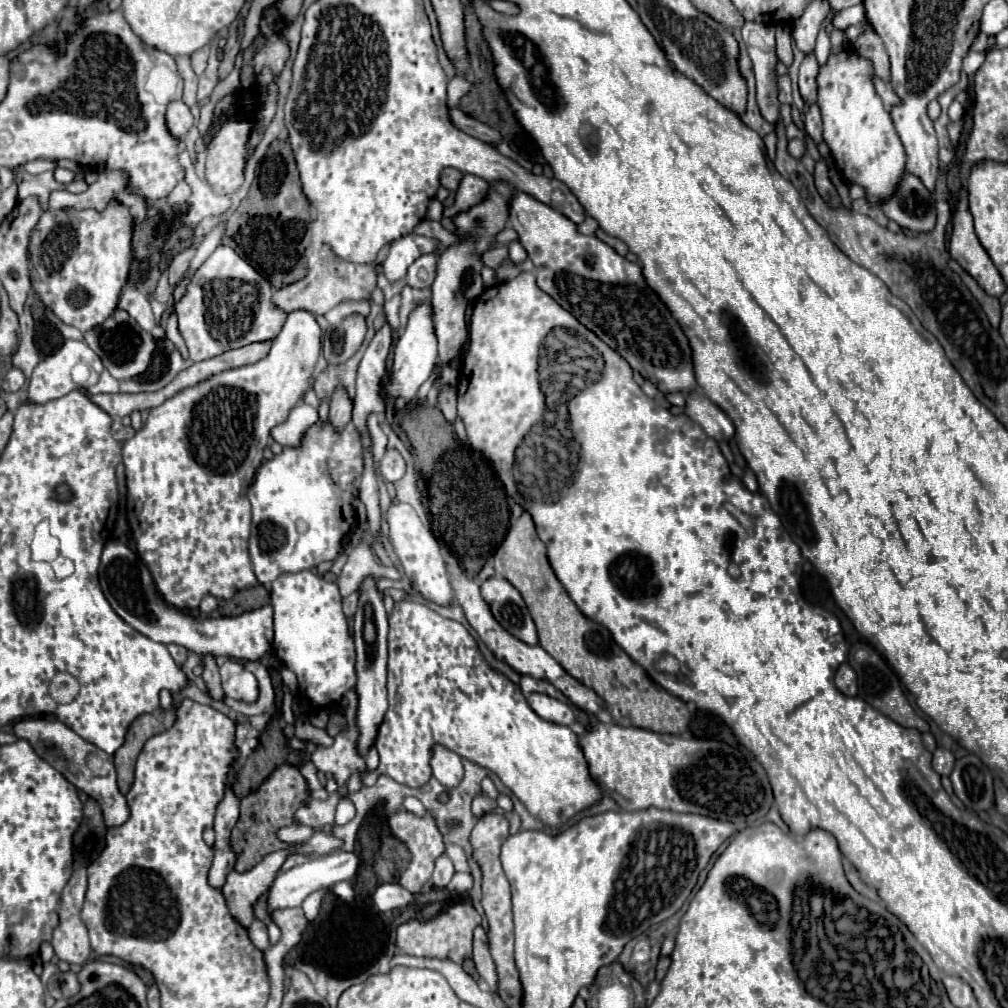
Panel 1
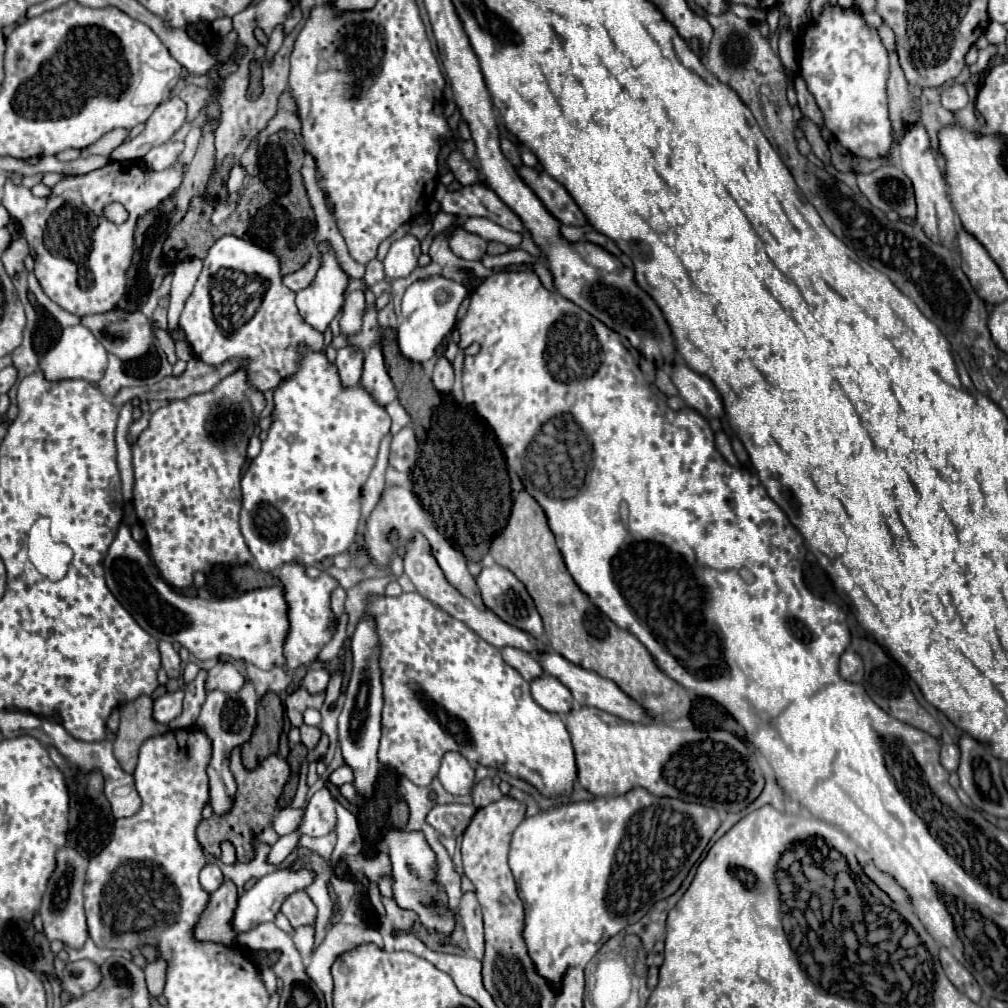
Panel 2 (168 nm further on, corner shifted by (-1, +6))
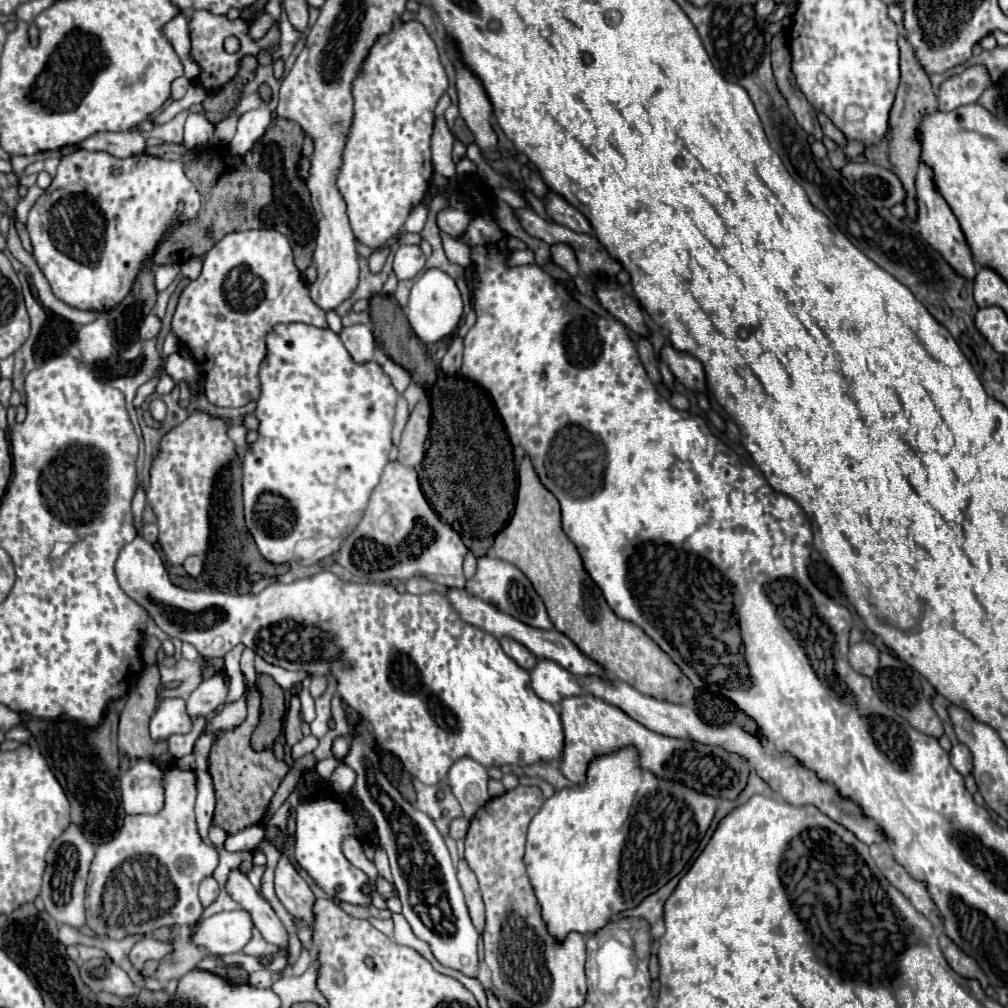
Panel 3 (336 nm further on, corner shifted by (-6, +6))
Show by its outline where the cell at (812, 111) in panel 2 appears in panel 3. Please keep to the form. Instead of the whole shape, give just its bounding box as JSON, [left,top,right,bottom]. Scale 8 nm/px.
[816,112,846,146]

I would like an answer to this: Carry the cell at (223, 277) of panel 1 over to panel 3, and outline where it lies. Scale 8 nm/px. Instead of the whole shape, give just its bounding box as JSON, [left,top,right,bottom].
[172,228,328,408]

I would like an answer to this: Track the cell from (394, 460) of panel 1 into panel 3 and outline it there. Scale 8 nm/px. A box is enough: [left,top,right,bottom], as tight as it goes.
[398,400,430,466]

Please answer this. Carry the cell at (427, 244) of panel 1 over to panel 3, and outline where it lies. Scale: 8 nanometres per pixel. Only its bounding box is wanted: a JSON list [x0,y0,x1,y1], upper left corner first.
[394,244,424,280]

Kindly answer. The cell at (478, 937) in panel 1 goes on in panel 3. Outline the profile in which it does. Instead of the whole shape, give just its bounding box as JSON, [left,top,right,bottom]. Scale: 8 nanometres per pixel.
[458,860,484,934]

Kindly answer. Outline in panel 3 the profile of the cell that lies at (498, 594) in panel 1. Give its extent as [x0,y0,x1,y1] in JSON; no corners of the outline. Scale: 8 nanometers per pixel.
[466,556,552,628]

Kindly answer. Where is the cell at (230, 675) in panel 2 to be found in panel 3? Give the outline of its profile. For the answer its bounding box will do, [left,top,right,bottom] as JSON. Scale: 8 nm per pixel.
[186,674,228,718]

